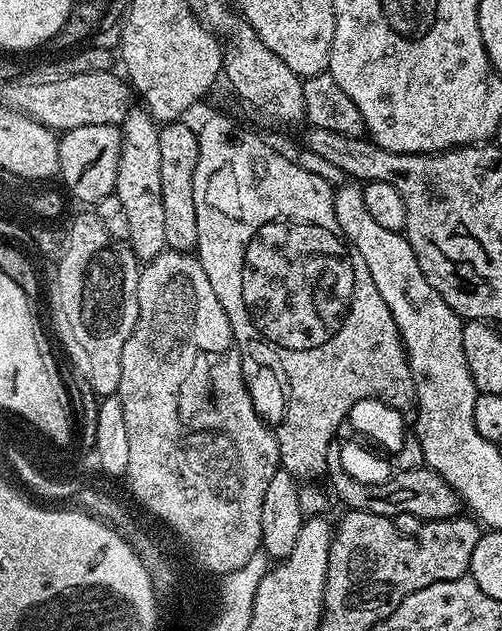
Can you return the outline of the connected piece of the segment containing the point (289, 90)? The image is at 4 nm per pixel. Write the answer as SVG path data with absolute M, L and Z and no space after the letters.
M241 21L238 24L228 32L229 44L226 42L223 47L224 82L229 82L234 93L243 102L250 103L263 118L285 127L300 124L305 118L302 76L291 73L288 65L283 65L281 58L275 57L275 53L259 41L259 33L255 33L248 23Z

